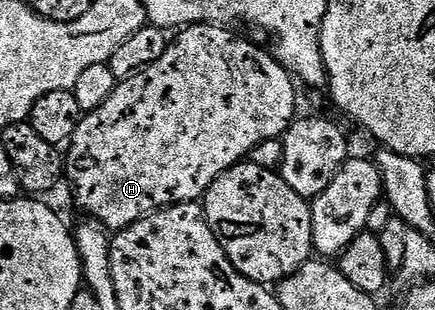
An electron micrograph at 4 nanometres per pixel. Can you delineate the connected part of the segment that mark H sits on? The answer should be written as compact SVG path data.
M198 24L196 26L184 27L170 41L169 46L146 70L141 70L132 78L118 81L115 92L103 104L103 108L95 108L95 112L84 115L75 128L75 136L67 144L67 153L64 155L65 163L64 177L73 181L73 198L77 201L79 209L94 222L100 222L106 230L116 232L125 230L139 219L145 218L148 214L154 214L157 210L163 210L166 206L178 206L181 202L196 202L204 199L205 194L211 188L213 181L223 172L227 172L236 166L237 163L246 161L249 153L255 148L255 144L263 144L263 140L281 138L285 130L295 121L297 110L297 94L293 91L294 79L281 67L276 58L268 49L260 50L253 42L232 34L232 29L220 24Z

